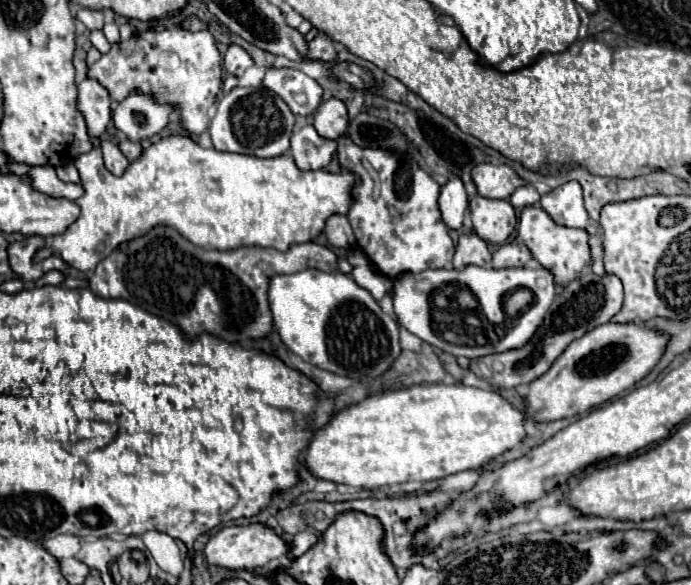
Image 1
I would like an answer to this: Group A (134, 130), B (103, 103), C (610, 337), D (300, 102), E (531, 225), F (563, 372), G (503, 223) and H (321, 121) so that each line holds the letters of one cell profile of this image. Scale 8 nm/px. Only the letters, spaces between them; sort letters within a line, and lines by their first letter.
A
B
C F
D
E
G
H

